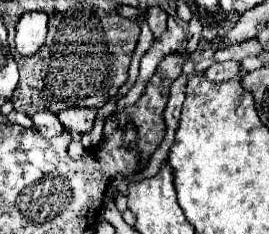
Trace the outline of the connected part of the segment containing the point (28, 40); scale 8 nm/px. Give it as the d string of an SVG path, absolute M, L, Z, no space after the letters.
M22 17L18 23L18 33L16 33L16 47L22 51L22 55L30 55L30 49L36 49L44 43L46 37L46 23L42 27L42 21L36 17Z

